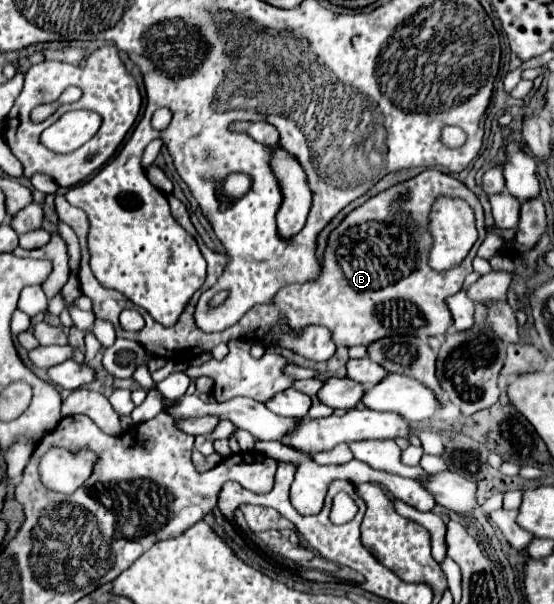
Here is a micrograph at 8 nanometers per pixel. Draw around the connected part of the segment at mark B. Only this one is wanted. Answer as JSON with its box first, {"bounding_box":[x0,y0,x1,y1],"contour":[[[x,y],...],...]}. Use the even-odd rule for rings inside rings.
{"bounding_box":[55,170,485,362],"contour":[[[423,170],[421,174],[395,184],[377,196],[369,198],[365,204],[357,206],[351,210],[341,224],[329,234],[327,248],[325,248],[325,258],[323,258],[323,268],[315,280],[303,282],[303,284],[289,284],[281,288],[275,294],[275,300],[271,304],[261,304],[253,306],[233,326],[225,328],[223,332],[215,334],[203,334],[195,320],[193,320],[193,310],[195,310],[195,296],[181,314],[179,322],[171,328],[159,326],[147,310],[135,306],[129,302],[121,292],[103,288],[91,268],[89,268],[89,250],[87,250],[87,232],[89,232],[89,222],[87,216],[81,208],[71,206],[63,194],[55,196],[55,208],[59,222],[71,226],[75,234],[79,236],[81,244],[81,268],[79,268],[79,282],[81,282],[81,292],[91,298],[93,302],[93,312],[101,320],[109,320],[119,338],[129,338],[139,342],[145,350],[149,350],[155,356],[167,358],[171,362],[189,362],[193,358],[185,358],[185,352],[191,354],[203,354],[211,352],[213,346],[229,340],[249,340],[257,342],[263,340],[263,336],[279,322],[285,320],[285,324],[291,330],[303,330],[311,324],[325,326],[331,332],[331,340],[337,346],[369,346],[371,342],[385,338],[385,336],[395,336],[395,334],[407,334],[407,336],[439,336],[445,334],[447,328],[451,326],[451,312],[447,312],[445,298],[453,296],[461,290],[463,280],[469,272],[473,272],[473,258],[479,248],[479,244],[485,240],[485,226],[483,226],[483,208],[479,204],[479,198],[463,184],[461,180],[453,178],[451,174],[445,174],[441,170]],[[437,196],[455,196],[463,198],[469,202],[469,206],[475,210],[477,218],[477,230],[479,230],[479,240],[457,268],[451,268],[447,272],[435,272],[427,264],[427,252],[431,248],[431,234],[427,230],[429,224],[429,212]],[[125,308],[135,308],[139,314],[145,318],[145,326],[139,332],[127,332],[119,324],[119,314]]]}

